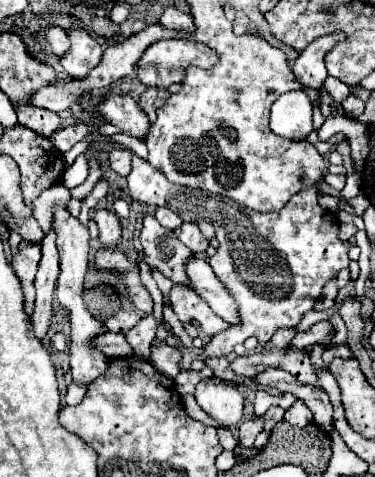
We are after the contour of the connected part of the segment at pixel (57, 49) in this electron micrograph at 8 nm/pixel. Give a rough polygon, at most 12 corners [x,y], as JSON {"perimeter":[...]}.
{"perimeter":[[50,27],[46,41],[52,53],[62,57],[70,51],[70,39],[60,27]]}

